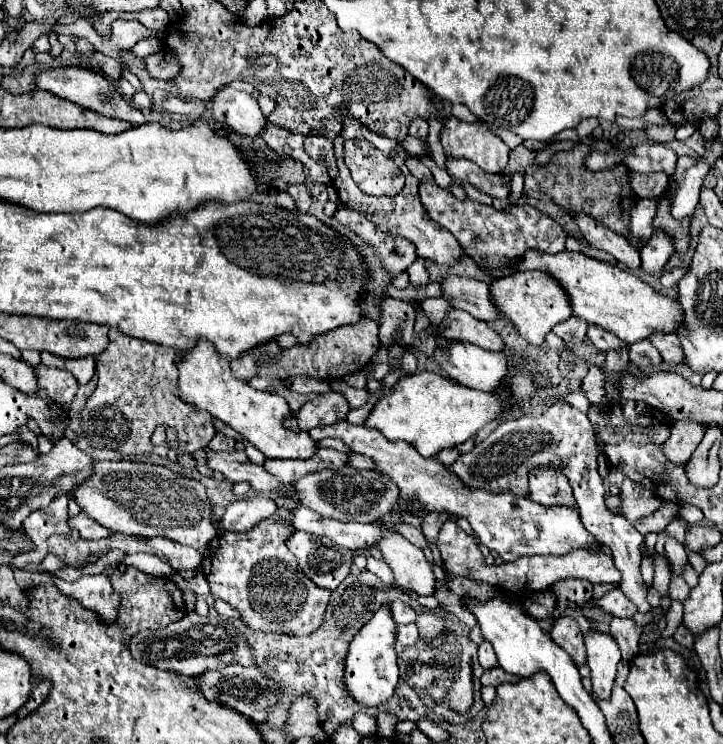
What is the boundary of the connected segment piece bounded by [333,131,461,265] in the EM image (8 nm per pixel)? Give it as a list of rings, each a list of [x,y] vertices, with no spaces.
[[[371,131],[371,135],[369,135],[367,139],[373,139],[373,145],[375,145],[379,151],[383,151],[383,155],[393,157],[393,161],[399,165],[399,169],[401,169],[403,175],[407,177],[405,187],[403,187],[403,191],[401,191],[399,195],[395,195],[395,197],[375,197],[363,193],[363,191],[360,191],[359,187],[355,187],[355,183],[353,183],[353,179],[351,179],[351,175],[349,175],[349,169],[347,169],[347,165],[345,165],[345,161],[343,161],[341,145],[335,145],[337,163],[339,163],[339,175],[335,177],[333,187],[335,187],[335,191],[337,191],[339,199],[341,199],[341,203],[343,203],[345,207],[349,207],[349,209],[361,213],[363,217],[367,217],[375,227],[383,229],[385,233],[399,235],[399,237],[405,237],[405,239],[409,239],[411,243],[415,243],[417,255],[421,255],[421,257],[425,257],[425,259],[435,259],[435,261],[441,263],[441,265],[451,265],[451,263],[459,257],[461,247],[459,247],[457,239],[455,239],[447,229],[439,227],[433,219],[429,219],[427,209],[423,207],[423,203],[421,203],[421,199],[419,199],[419,181],[409,173],[409,169],[407,169],[407,165],[405,165],[405,161],[407,161],[405,149],[401,147],[401,151],[399,151],[399,143],[397,143],[397,141],[387,139],[385,135],[375,135],[373,131]]]

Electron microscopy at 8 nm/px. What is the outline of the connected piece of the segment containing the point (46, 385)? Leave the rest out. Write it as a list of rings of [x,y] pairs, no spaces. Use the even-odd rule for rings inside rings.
[[[39,365],[35,371],[39,377],[39,387],[47,393],[49,399],[53,399],[59,405],[71,405],[79,389],[79,383],[75,383],[75,375],[43,365]]]

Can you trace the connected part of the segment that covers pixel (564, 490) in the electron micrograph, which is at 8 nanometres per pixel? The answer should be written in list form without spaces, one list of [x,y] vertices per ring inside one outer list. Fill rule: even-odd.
[[[533,469],[529,473],[529,489],[531,499],[543,507],[571,507],[577,509],[575,497],[571,493],[571,485],[567,477],[555,469]]]

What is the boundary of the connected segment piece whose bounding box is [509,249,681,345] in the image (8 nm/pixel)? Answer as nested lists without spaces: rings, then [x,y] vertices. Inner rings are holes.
[[[565,249],[559,255],[539,255],[539,251],[527,251],[527,255],[519,259],[519,267],[509,269],[513,273],[537,269],[555,277],[565,289],[575,317],[585,319],[589,325],[613,331],[629,345],[647,339],[653,331],[675,331],[681,321],[681,309],[675,299],[653,291],[651,285],[643,283],[635,275],[583,253]]]

